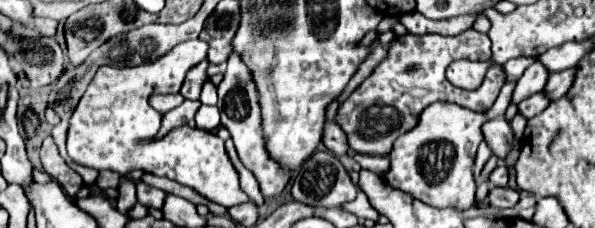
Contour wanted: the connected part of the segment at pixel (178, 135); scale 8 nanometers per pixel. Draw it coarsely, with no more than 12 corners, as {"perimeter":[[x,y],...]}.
{"perimeter":[[201,39],[141,67],[103,65],[71,117],[79,165],[167,177],[245,203],[215,133],[153,141],[153,93],[179,93]]}

